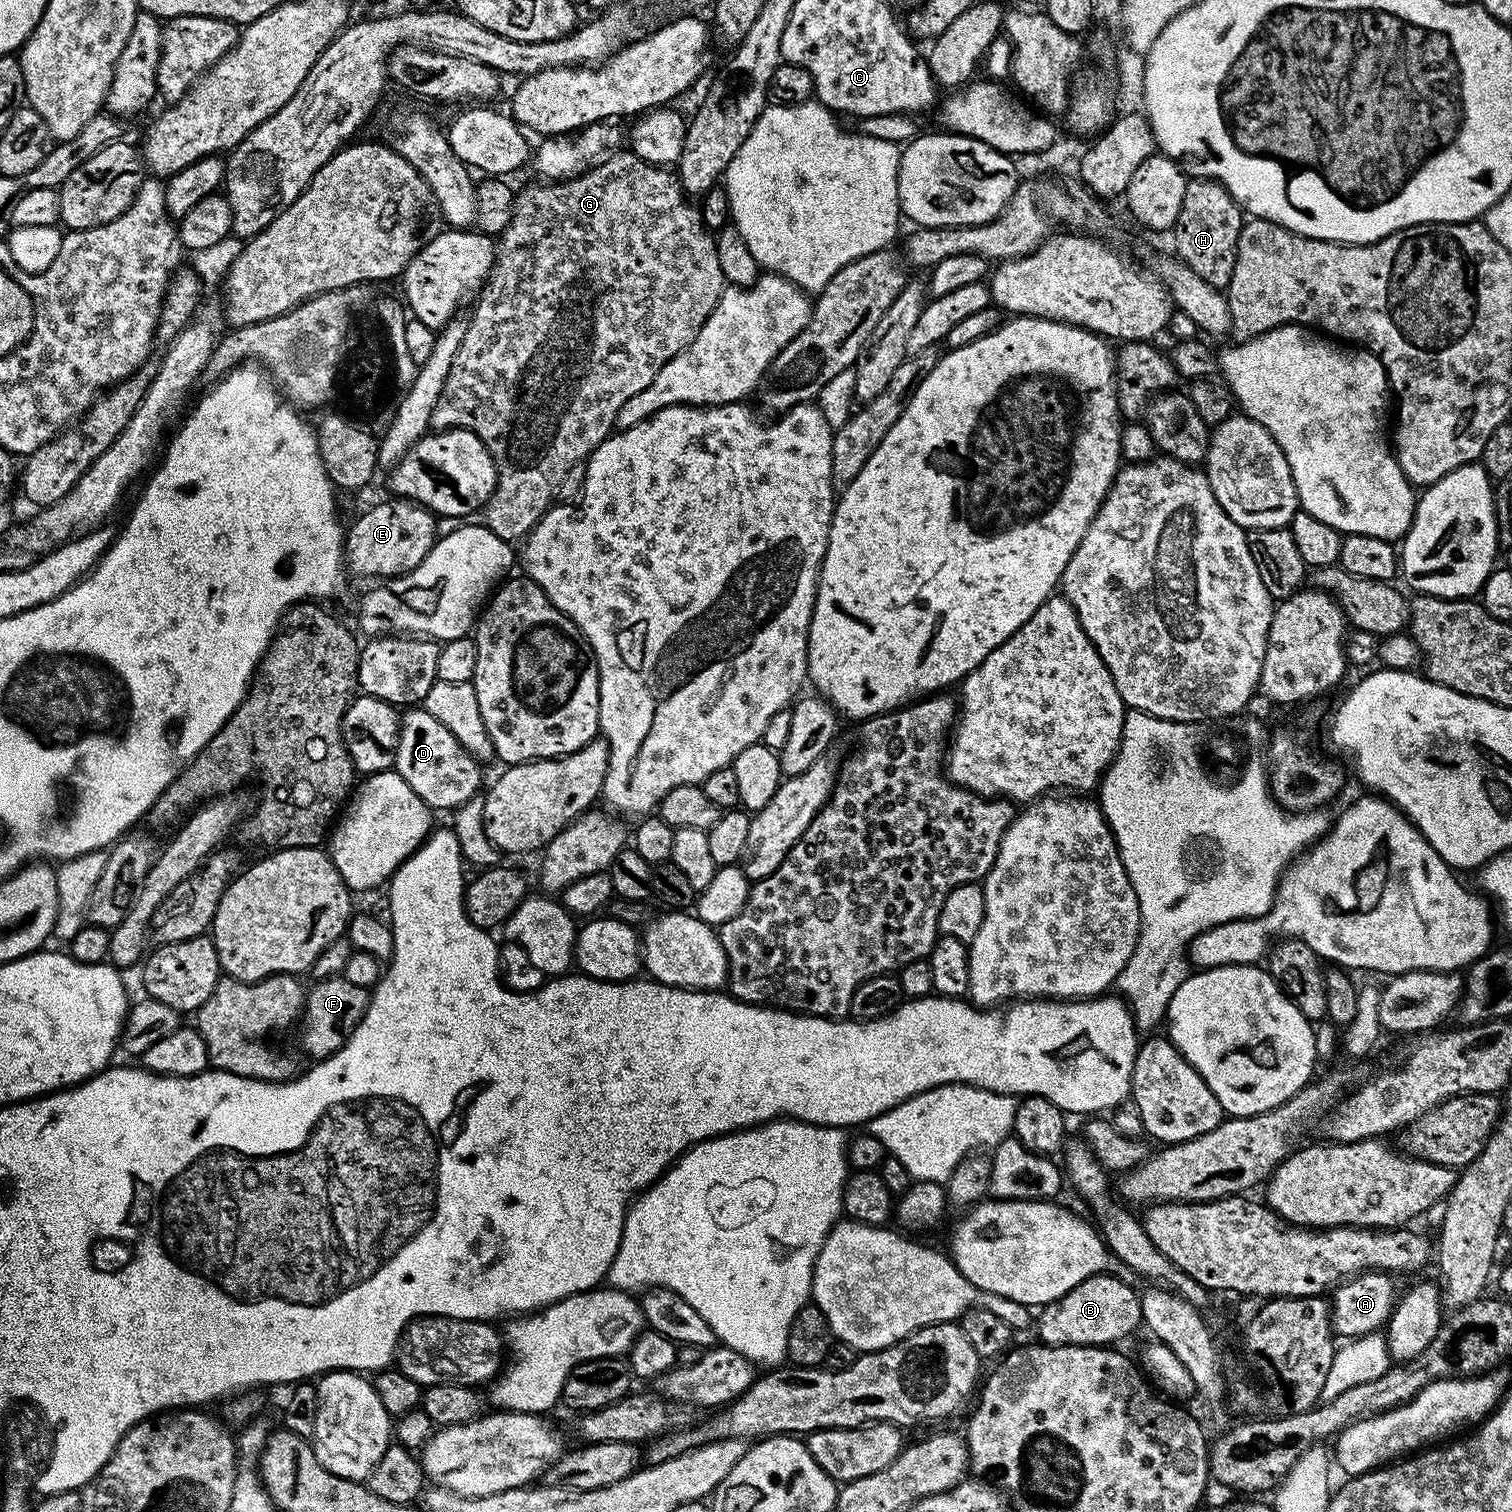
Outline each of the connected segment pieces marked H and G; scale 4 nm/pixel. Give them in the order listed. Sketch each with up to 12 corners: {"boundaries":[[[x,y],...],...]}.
{"boundaries":[[[1189,179],[1175,255],[1210,286],[1234,278],[1246,223],[1217,180]],[[675,171],[515,193],[431,420],[523,541],[726,287]]]}

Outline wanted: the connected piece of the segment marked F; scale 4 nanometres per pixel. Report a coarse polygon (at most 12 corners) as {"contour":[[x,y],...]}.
{"contour":[[343,975],[317,980],[298,1029],[319,1062],[347,1042],[370,992]]}

